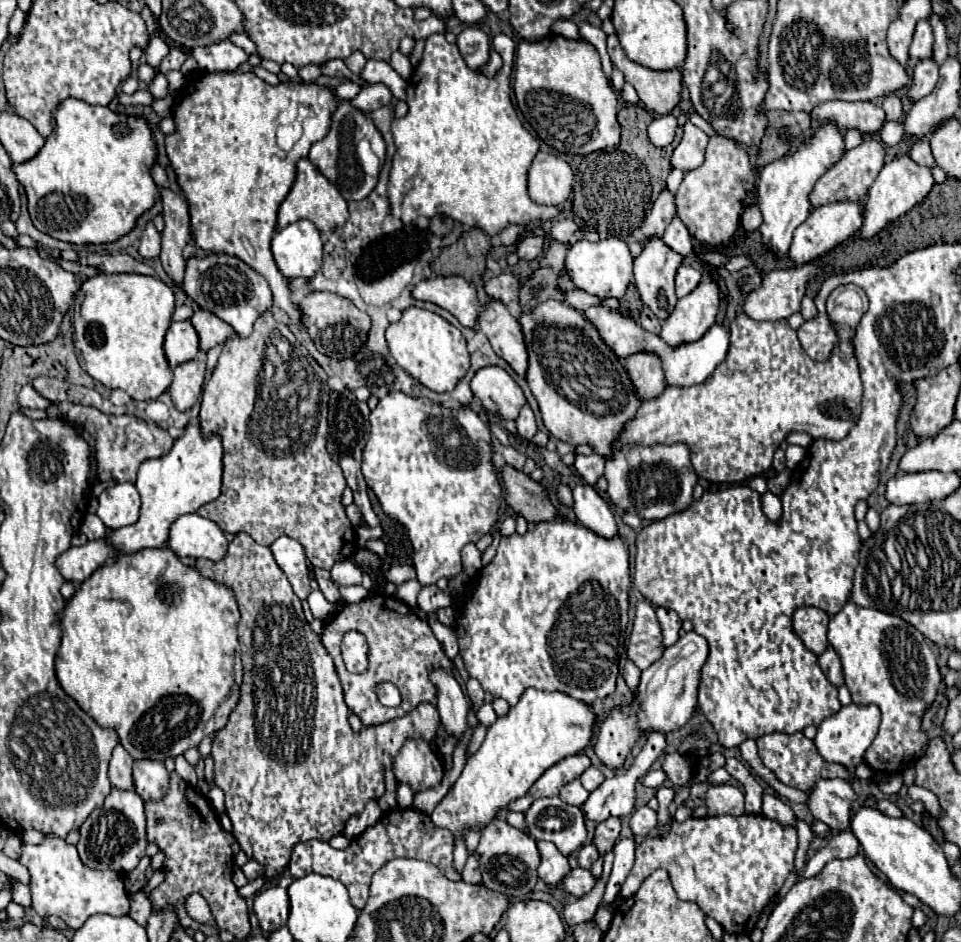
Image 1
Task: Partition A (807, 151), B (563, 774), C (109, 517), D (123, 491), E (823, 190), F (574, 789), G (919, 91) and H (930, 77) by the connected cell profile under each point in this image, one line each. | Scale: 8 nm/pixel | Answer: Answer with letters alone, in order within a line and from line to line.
A
B
C D
E
F
G H

